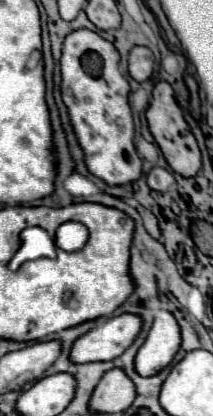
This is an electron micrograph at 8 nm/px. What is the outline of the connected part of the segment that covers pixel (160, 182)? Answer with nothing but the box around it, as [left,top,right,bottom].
[147,167,175,193]

